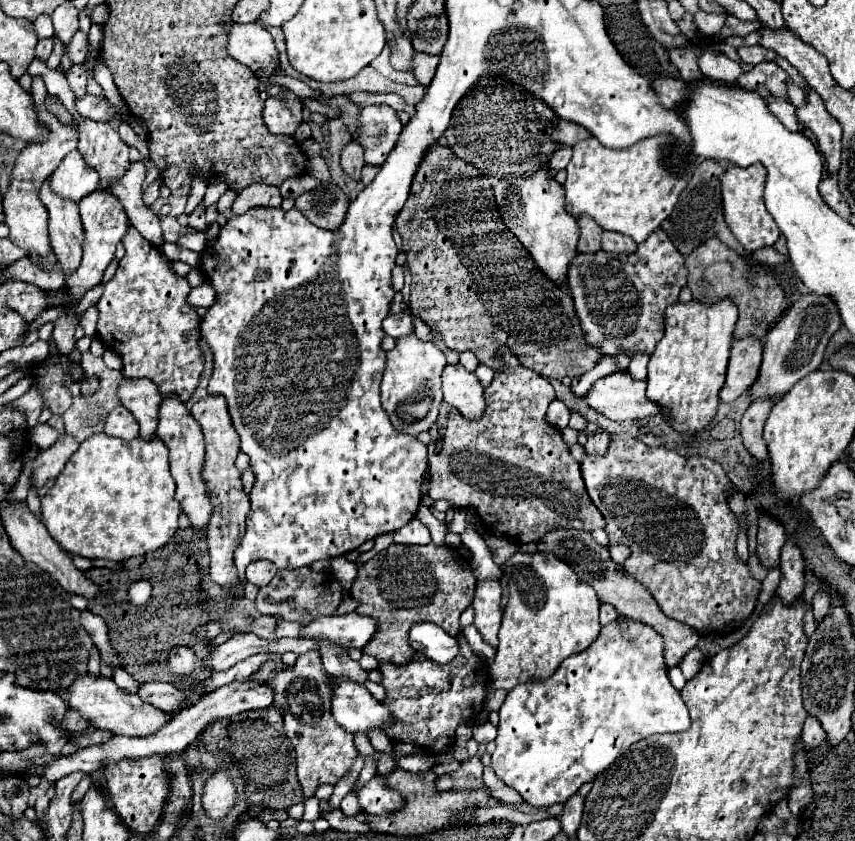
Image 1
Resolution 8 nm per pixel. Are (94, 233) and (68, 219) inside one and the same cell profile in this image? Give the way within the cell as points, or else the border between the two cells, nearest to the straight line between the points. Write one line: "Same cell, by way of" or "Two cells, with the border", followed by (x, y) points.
Two cells, with the border (66, 275), (75, 273), (82, 260), (84, 230), (78, 203)

